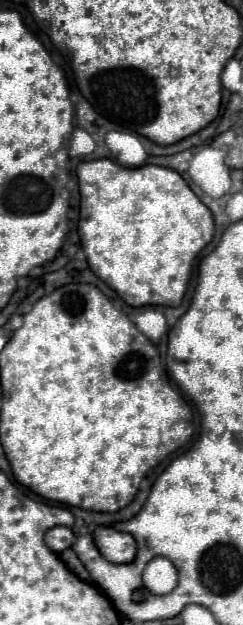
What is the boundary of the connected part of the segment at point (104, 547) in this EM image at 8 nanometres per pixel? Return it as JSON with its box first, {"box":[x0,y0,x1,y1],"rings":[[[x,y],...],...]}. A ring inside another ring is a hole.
{"box":[94,526,137,564],"rings":[[[100,526],[94,532],[94,540],[102,556],[114,564],[130,564],[136,558],[137,544],[132,534]]]}

